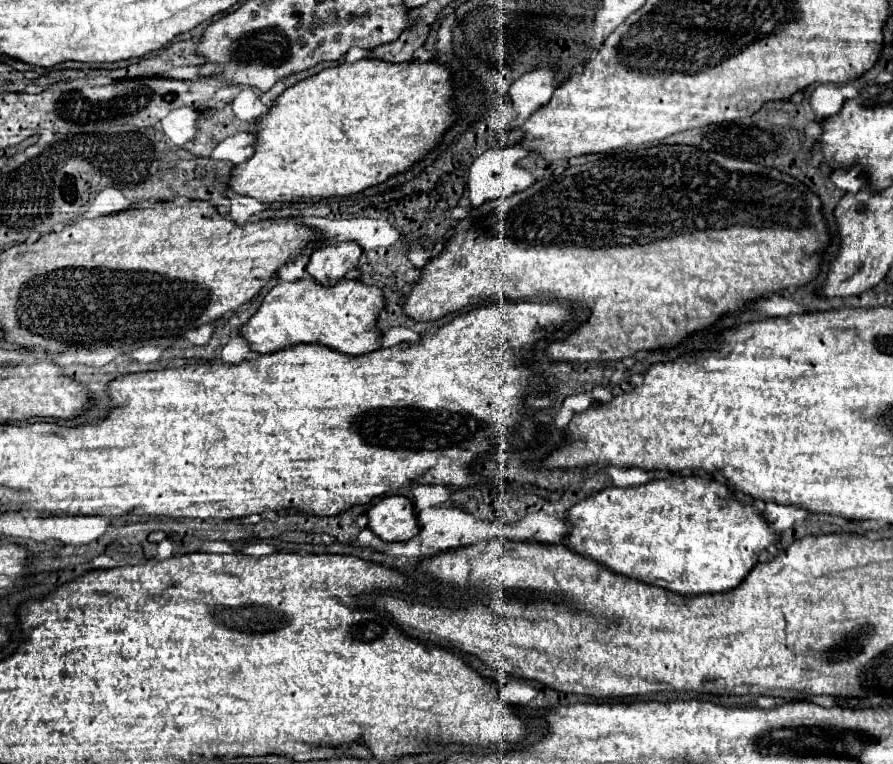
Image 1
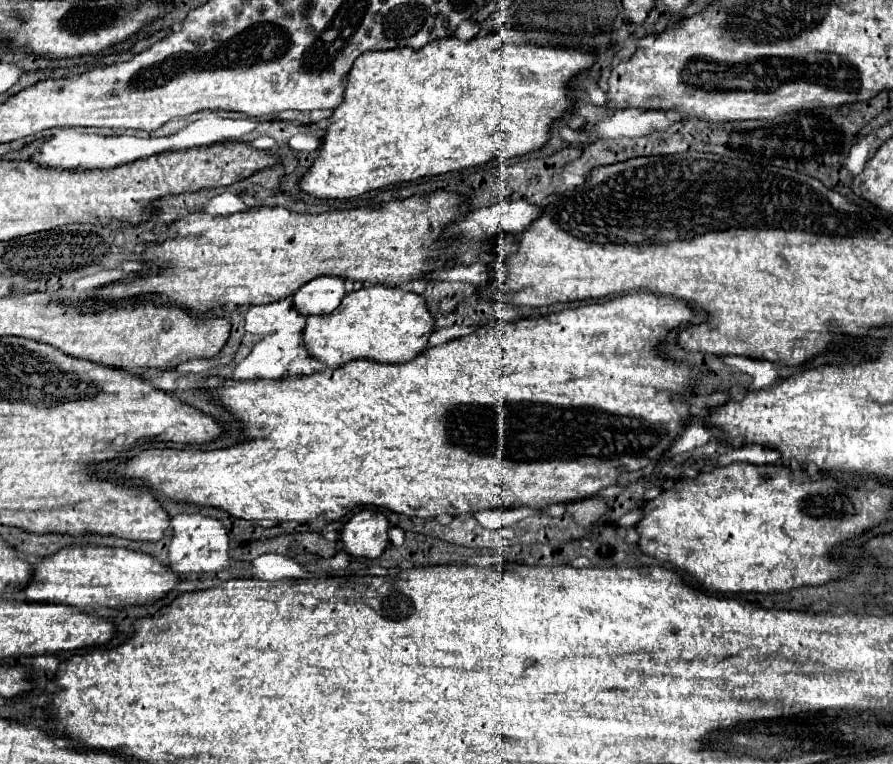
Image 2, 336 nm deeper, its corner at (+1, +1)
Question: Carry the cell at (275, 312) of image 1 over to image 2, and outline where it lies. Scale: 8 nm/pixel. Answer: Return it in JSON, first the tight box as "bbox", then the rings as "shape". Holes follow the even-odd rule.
{"bbox":[302,285,432,367],"shape":[[[368,285],[358,291],[348,293],[340,307],[330,315],[306,315],[306,327],[302,331],[304,345],[310,357],[322,361],[328,367],[340,367],[352,359],[374,359],[380,363],[404,363],[414,359],[426,349],[428,337],[432,333],[432,315],[426,309],[424,297],[416,293],[402,291],[390,285]]]}

